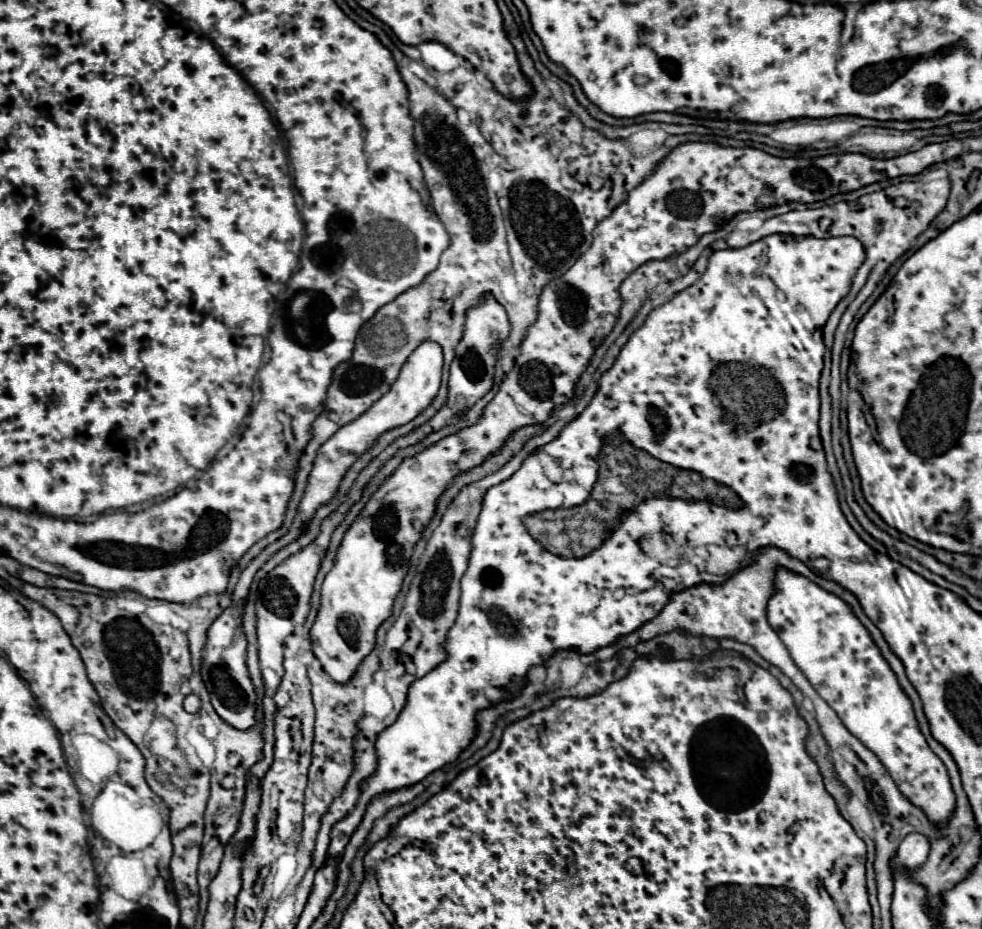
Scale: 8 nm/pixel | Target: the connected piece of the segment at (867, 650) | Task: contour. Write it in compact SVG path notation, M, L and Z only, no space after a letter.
M781 568L775 586L777 592L769 600L767 620L787 646L795 664L819 696L837 712L847 730L875 752L903 796L923 808L933 824L947 824L955 808L947 770L919 732L911 702L869 632L843 600L799 574Z

